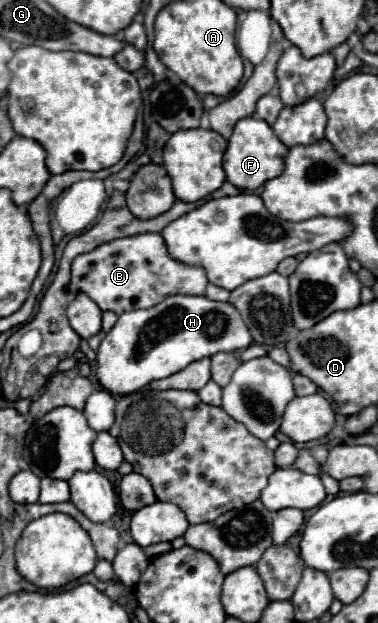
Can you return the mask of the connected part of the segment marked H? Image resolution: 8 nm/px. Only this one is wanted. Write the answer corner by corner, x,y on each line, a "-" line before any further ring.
175,294
175,296
167,296
163,302
151,308
139,308
139,310
123,312
119,316
115,326
107,332
107,336
97,348
95,378
101,384
101,388
111,392
113,396
127,396
127,394
141,390
153,380
167,378
183,370
187,364
195,360
211,358
213,354
219,354
219,352
235,352
235,350
247,348
251,342
253,342
251,332
231,302
215,302
205,296

